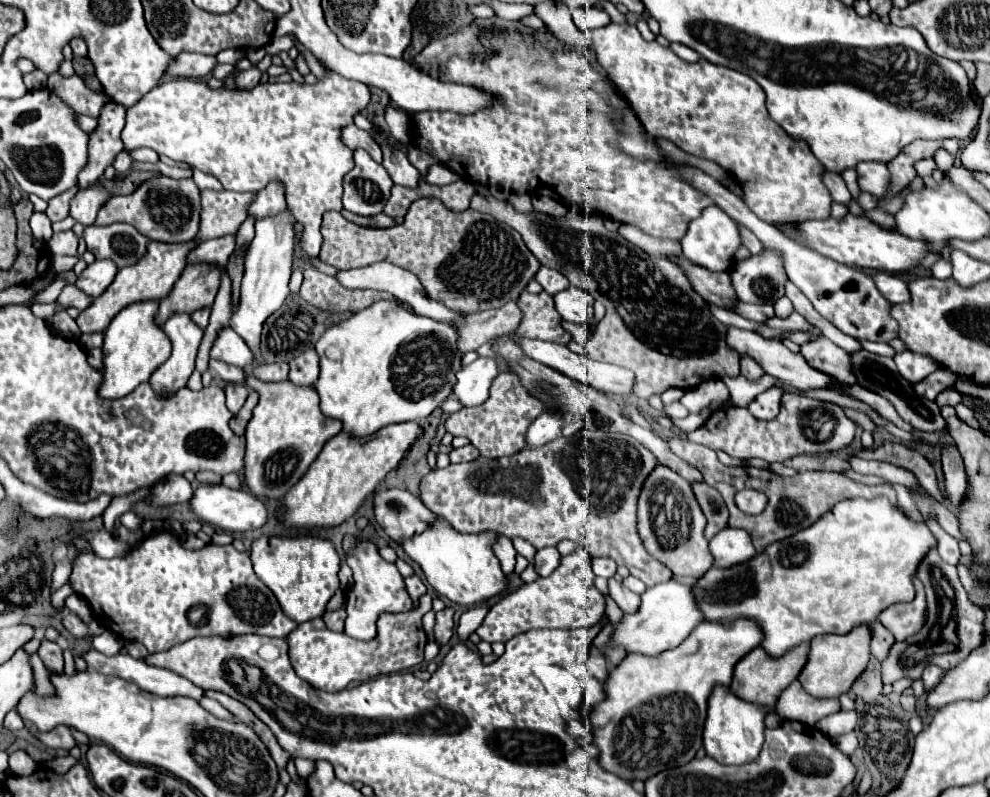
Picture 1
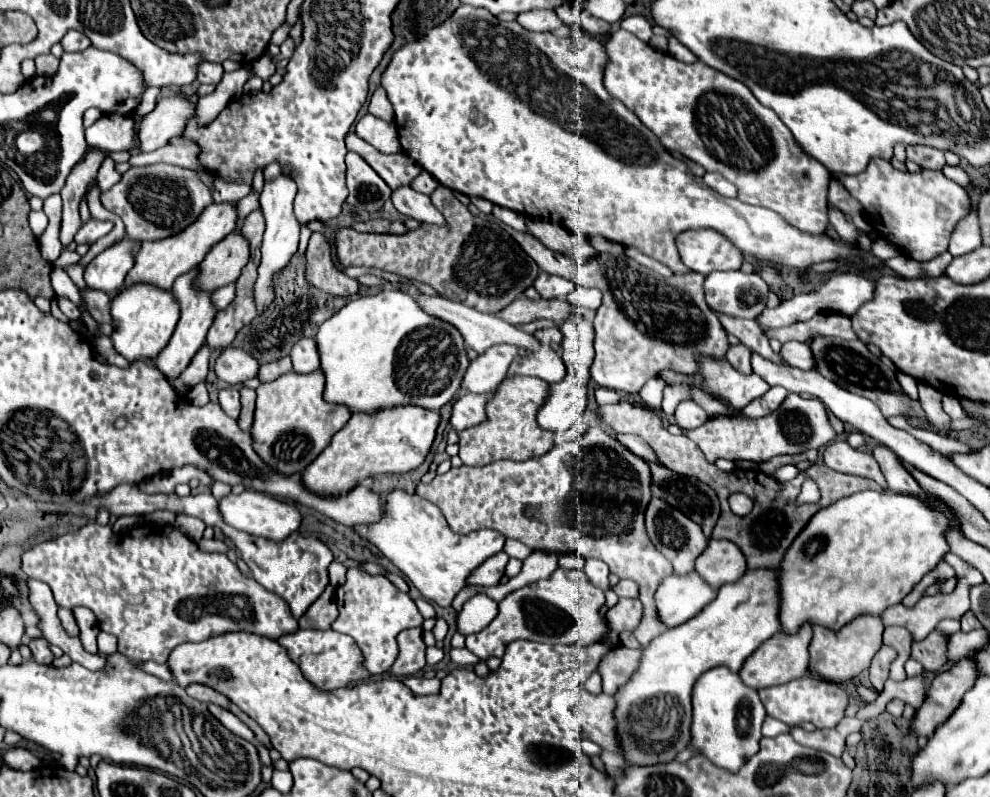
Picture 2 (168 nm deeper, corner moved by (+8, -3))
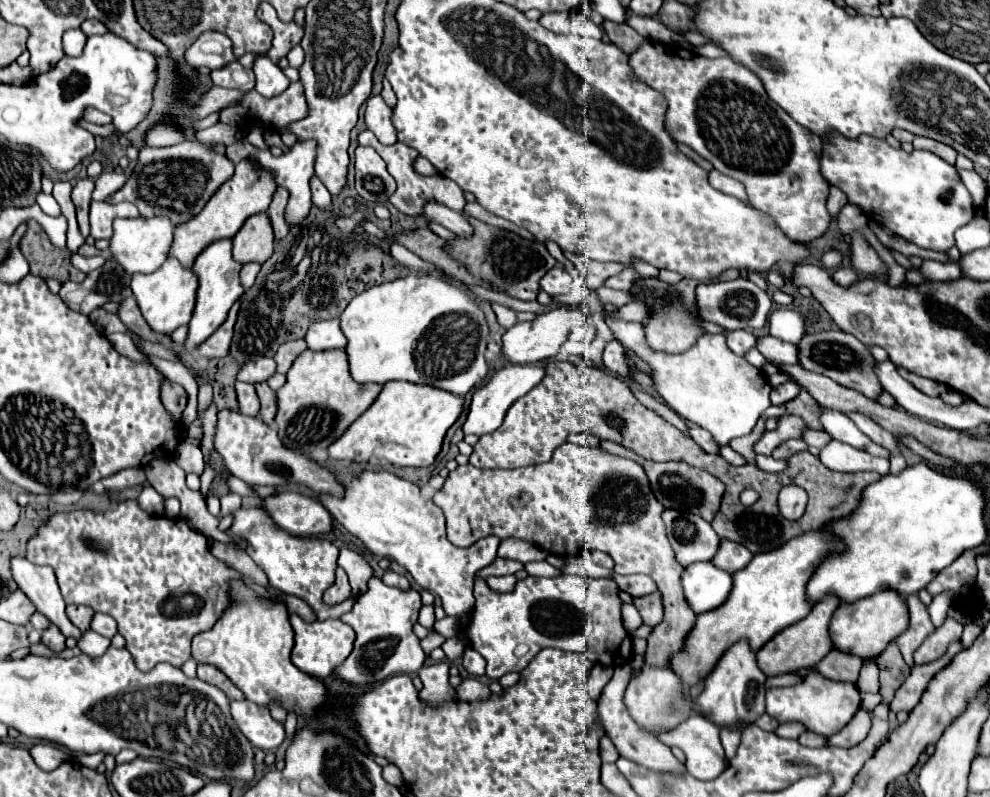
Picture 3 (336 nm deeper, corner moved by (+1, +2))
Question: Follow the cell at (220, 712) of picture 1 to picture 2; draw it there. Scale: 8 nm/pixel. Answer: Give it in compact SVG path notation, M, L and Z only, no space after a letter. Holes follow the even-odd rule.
M209 705L209 711L231 731L231 733L235 733L235 735L239 735L241 739L245 739L245 741L255 741L255 733L237 717L237 715L233 715L231 711L227 711L227 709L223 709L223 707L219 707L219 705Z

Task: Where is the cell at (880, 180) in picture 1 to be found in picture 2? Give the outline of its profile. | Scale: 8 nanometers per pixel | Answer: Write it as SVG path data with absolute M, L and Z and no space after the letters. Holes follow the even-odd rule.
M871 159L859 175L833 175L861 203L867 223L897 249L915 259L931 261L947 251L953 227L969 213L969 195L963 187L947 179L941 171L919 169L915 173L899 171L885 159Z

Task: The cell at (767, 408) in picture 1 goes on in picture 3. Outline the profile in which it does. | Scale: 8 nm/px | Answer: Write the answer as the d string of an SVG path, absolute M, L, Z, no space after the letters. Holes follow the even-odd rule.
M788 380L788 382L772 388L772 392L770 392L770 402L772 402L772 404L784 404L784 402L796 398L798 392L800 392L800 386L798 386L796 382Z

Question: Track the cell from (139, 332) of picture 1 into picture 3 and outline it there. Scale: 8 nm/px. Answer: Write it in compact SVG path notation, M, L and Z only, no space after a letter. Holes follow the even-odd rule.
M168 258L158 270L132 276L130 290L150 330L154 330L156 334L172 334L176 328L188 324L192 316L192 308L196 302L196 276L192 270L182 268L174 258Z

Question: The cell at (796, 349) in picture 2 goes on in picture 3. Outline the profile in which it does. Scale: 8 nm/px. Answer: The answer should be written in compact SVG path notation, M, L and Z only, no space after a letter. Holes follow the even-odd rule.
M762 336L756 342L756 348L764 354L772 364L798 364L798 344L788 344L776 340L774 336Z

